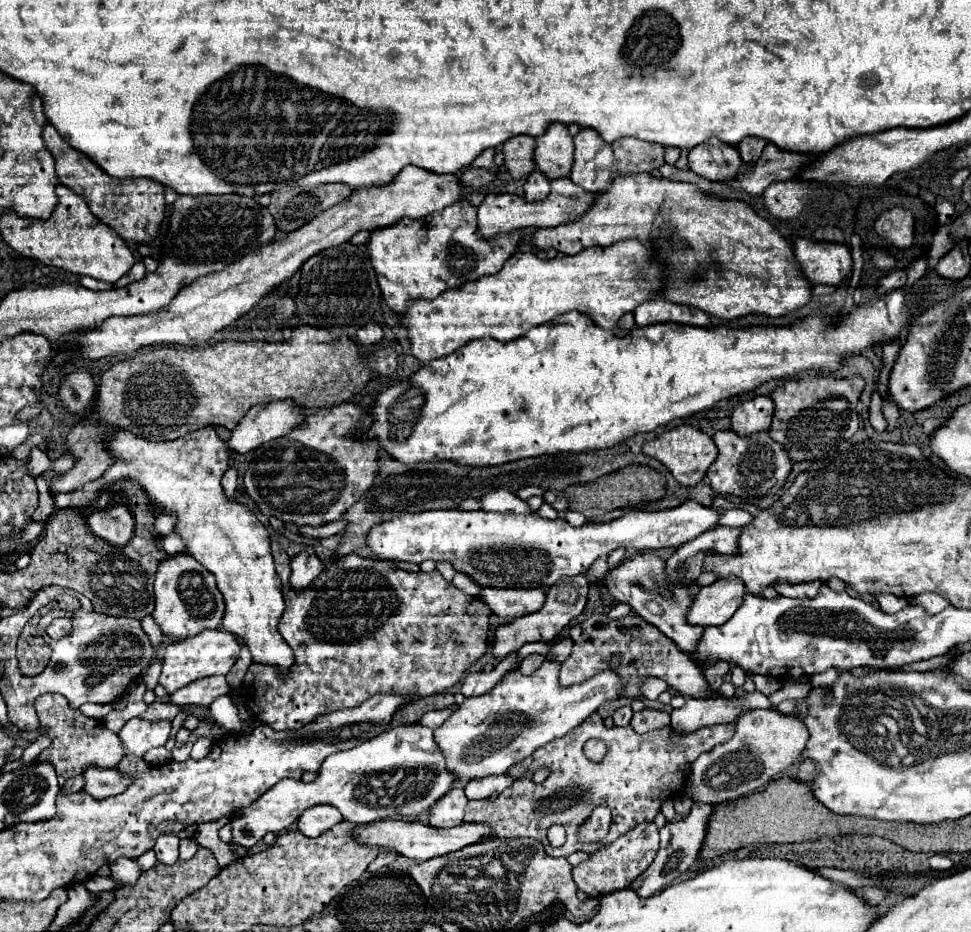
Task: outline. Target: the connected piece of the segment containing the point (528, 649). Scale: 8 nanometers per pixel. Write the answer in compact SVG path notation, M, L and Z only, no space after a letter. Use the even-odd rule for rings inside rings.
M533 642L527 643L522 646L518 651L518 662L517 664L510 670L515 671L519 669L521 662L524 660L525 657L531 654L541 654L543 656L547 656L549 650L551 648L551 644L546 642Z

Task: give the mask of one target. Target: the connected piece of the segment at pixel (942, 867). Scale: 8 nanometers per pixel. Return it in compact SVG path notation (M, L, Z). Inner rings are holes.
M937 854L937 856L931 856L931 858L929 858L929 866L935 871L947 871L953 866L953 862L951 862L951 858L945 856L945 854Z

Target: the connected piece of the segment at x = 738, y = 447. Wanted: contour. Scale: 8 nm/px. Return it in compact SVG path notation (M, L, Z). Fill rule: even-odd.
M725 430L725 432L717 432L713 440L719 448L719 458L709 466L707 478L715 492L735 494L745 500L751 498L757 500L763 496L773 496L785 486L793 462L787 450L779 442L775 442L767 432L757 432L741 438L733 430Z

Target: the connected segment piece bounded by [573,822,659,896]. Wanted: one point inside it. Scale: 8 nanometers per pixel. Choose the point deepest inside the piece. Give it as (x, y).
(611, 868)

